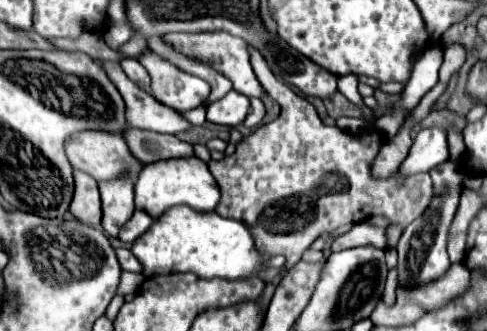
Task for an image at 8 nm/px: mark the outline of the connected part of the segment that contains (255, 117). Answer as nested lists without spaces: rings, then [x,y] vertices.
[[[250,99],[250,103],[252,103],[250,113],[248,113],[248,117],[244,119],[244,127],[248,127],[248,129],[260,125],[260,121],[262,121],[262,117],[264,117],[264,113],[266,113],[266,111],[264,111],[264,103],[262,103],[260,99]]]

